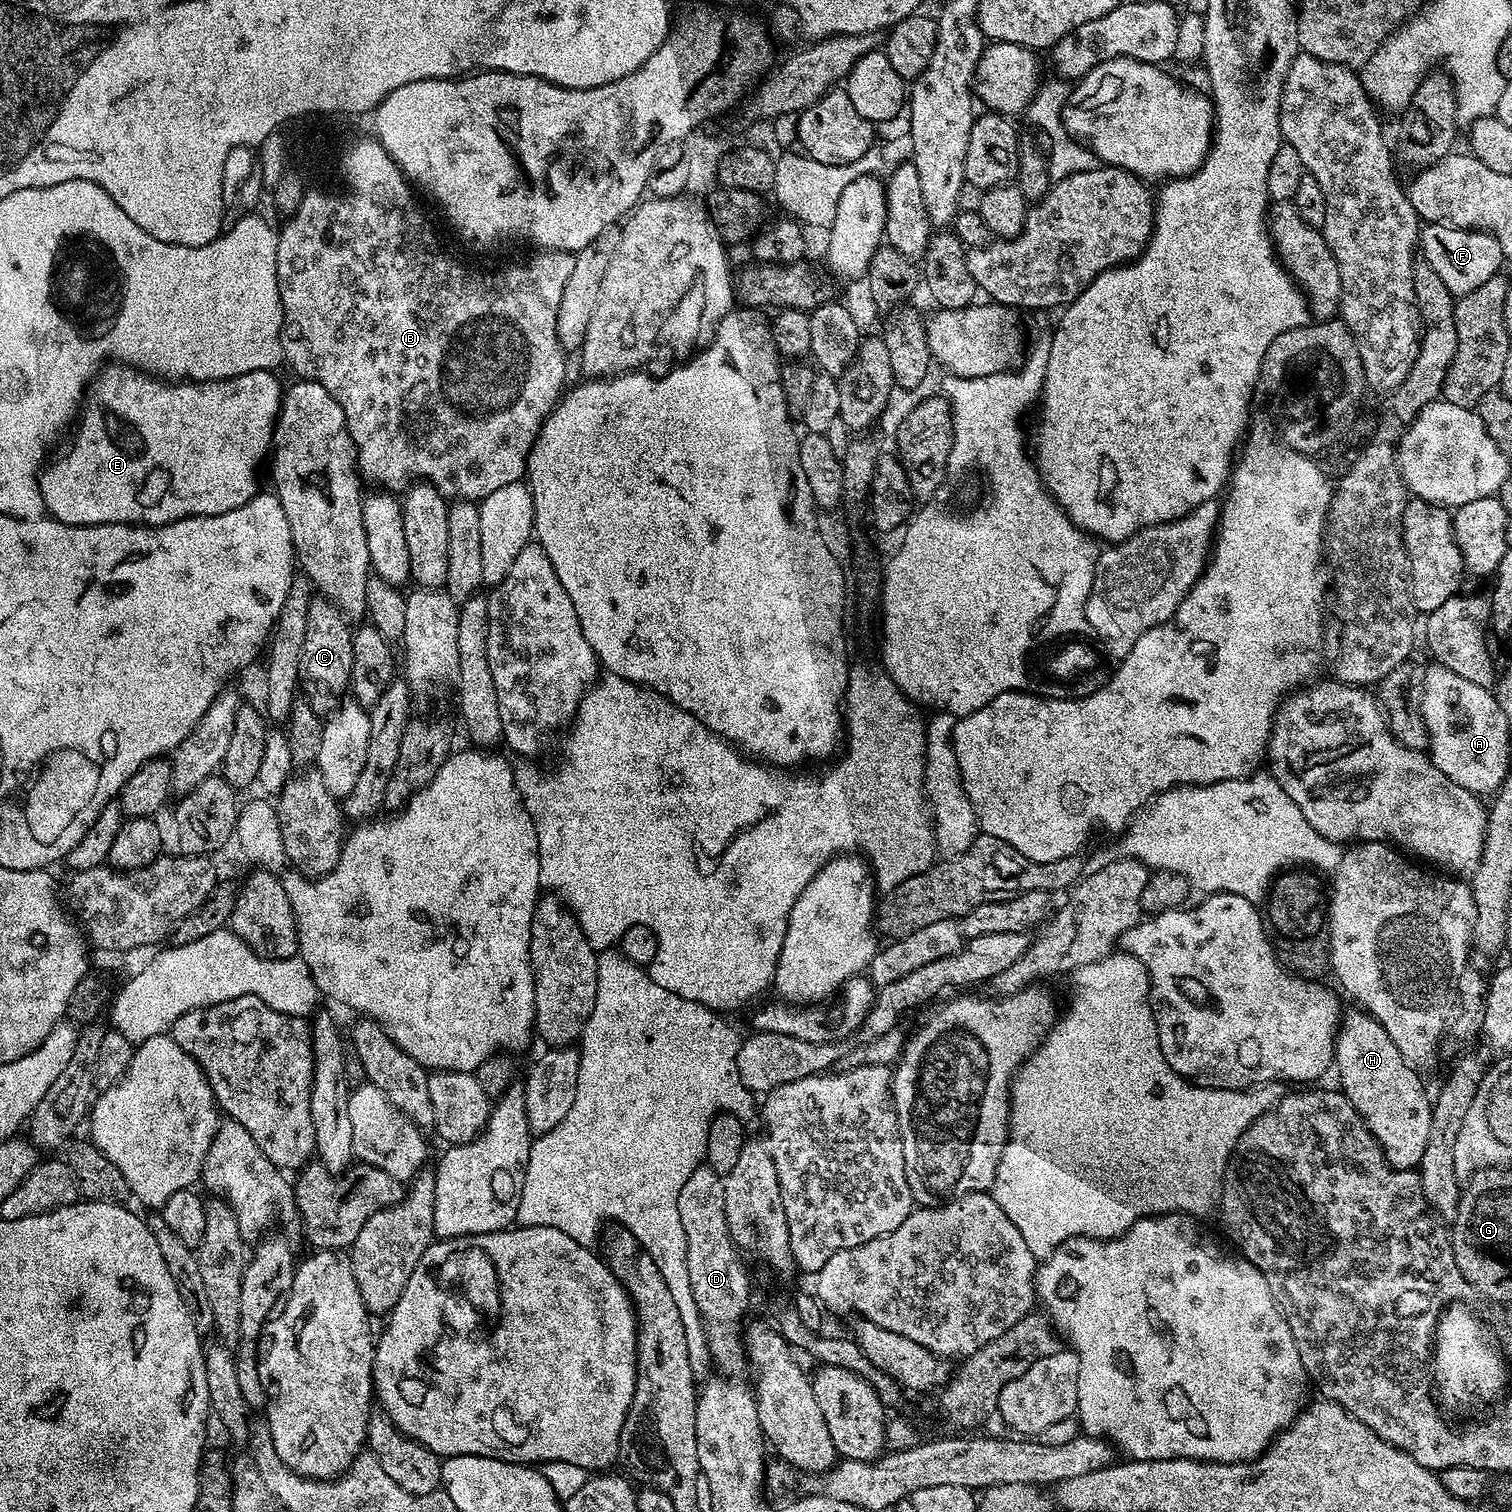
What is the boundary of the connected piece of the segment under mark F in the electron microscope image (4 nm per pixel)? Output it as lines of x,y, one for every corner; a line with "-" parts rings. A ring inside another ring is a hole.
1428,224
1418,237
1418,248
1423,260
1434,266
1438,278
1442,278
1446,290
1459,298
1478,290
1482,282
1494,278
1501,271
1500,264
1505,263
1502,246
1498,246
1489,232
1474,228
1451,228
1441,224

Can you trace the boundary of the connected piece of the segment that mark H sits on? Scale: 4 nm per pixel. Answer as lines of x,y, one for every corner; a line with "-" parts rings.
1355,1010
1345,1011
1336,1034
1335,1071
1340,1071
1339,1091
1358,1110
1362,1122
1370,1130
1372,1137
1383,1150
1386,1162
1392,1168
1419,1169
1422,1153
1426,1150
1426,1138
1430,1138
1430,1122
1432,1121
1433,1101
1430,1092
1424,1089
1424,1080
1419,1071
1402,1058
1398,1046
1390,1042
1390,1034
1375,1020
1370,1012

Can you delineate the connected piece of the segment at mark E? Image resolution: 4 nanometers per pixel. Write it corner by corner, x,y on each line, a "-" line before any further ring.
108,362
96,373
86,389
82,407
78,412
75,425
76,437
61,460
47,465
39,476
40,492
43,494
44,507
51,519
61,520
63,524
131,524
133,526
159,526
185,520
188,516
213,516
226,514
238,506
253,500
258,494
256,488
256,467
265,463
272,446
272,434
276,430
276,419
280,417
282,384
275,371
254,370
250,374
238,374
225,380
198,380
195,382
168,382
130,368
119,362

